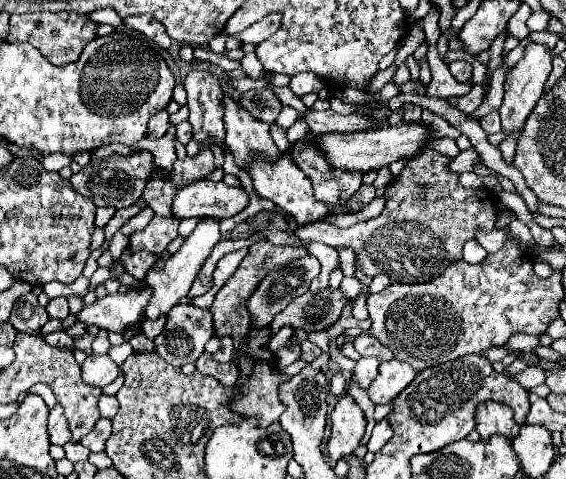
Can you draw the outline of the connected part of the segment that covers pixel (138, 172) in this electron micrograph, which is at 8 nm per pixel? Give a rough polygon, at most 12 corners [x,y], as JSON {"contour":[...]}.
{"contour":[[151,153],[91,161],[69,181],[95,205],[121,209],[143,195]]}

